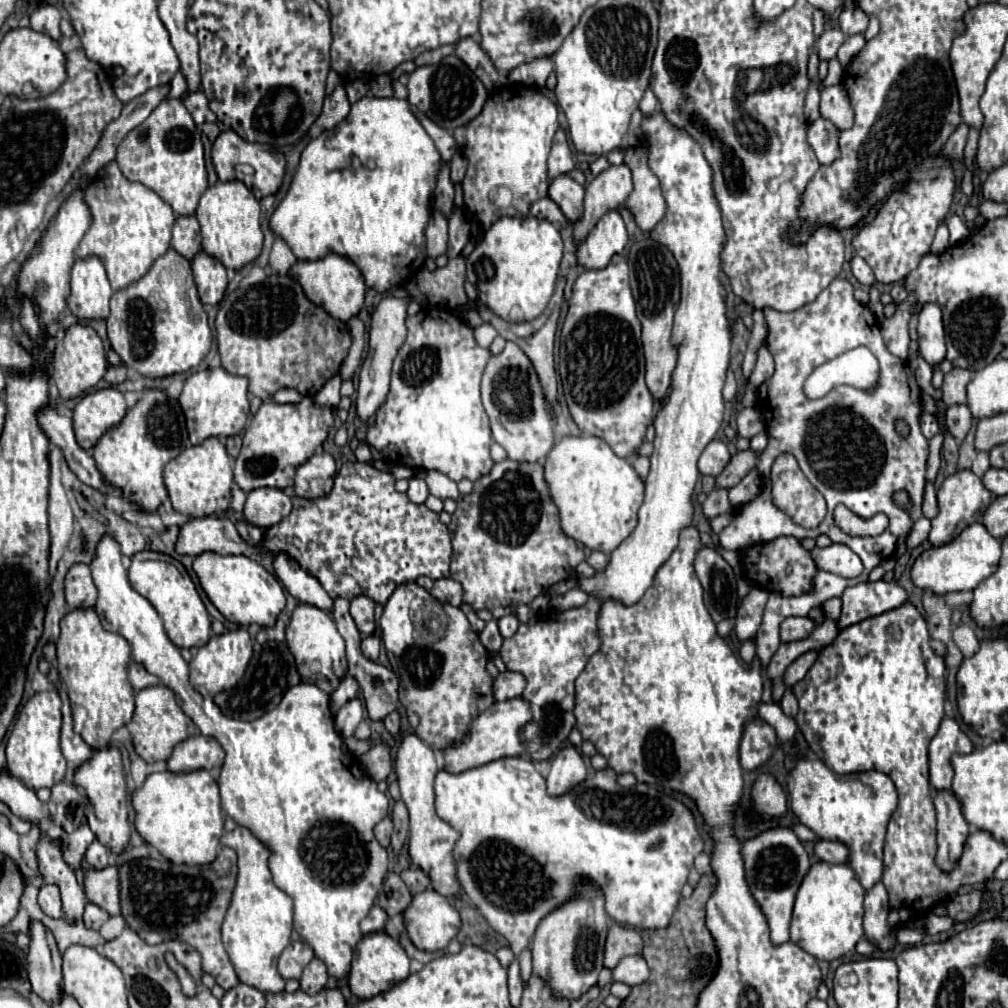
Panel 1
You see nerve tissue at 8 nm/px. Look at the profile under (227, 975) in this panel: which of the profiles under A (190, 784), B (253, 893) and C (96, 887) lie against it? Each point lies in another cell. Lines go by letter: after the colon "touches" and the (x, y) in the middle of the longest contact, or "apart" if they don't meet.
A: touches (191, 864)
B: touches (227, 910)
C: touches (118, 890)

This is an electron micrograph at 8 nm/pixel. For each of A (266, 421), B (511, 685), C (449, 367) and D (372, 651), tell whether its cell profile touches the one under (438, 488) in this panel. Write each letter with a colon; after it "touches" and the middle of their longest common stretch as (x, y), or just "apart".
A: apart
B: apart
C: touches (438, 471)
D: apart

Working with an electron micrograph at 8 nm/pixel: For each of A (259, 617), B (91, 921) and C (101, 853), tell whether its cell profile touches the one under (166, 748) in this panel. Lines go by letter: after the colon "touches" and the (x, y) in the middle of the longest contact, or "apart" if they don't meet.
A: apart
B: apart
C: apart

